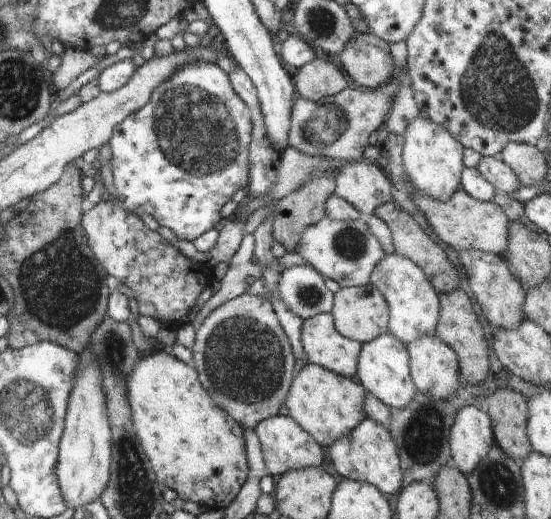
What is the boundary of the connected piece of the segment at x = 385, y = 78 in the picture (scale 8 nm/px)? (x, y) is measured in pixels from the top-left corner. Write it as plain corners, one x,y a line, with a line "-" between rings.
355,32
339,53
339,61
352,85
363,89
387,85
395,69
390,45
369,33

